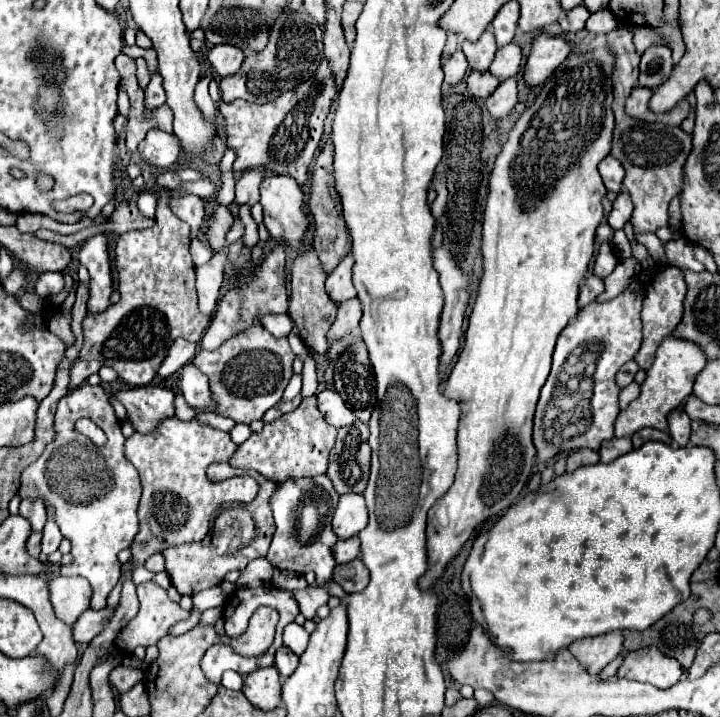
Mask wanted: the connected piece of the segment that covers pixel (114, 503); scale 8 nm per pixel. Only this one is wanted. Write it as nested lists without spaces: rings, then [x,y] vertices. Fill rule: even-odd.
[[[83,383],[61,397],[55,415],[55,439],[45,447],[43,455],[23,471],[17,491],[21,499],[41,499],[45,507],[55,511],[55,523],[59,525],[63,537],[71,541],[71,555],[75,557],[71,565],[61,567],[61,575],[79,575],[91,583],[91,609],[105,607],[109,591],[119,581],[117,553],[127,549],[139,531],[139,473],[125,459],[123,441],[121,423],[115,417],[105,389],[101,385]],[[81,417],[91,419],[105,431],[105,447],[95,447],[91,441],[85,443],[85,435],[75,429],[75,423]]]

